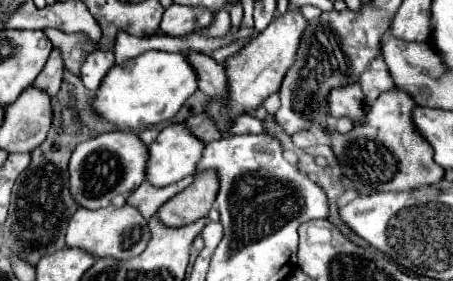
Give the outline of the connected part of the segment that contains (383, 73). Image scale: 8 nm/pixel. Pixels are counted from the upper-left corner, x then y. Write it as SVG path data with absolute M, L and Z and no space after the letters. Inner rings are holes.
M380 57L368 65L364 73L360 75L360 87L368 99L368 103L374 103L376 97L384 91L390 91L394 87L394 79L387 67L379 67Z

